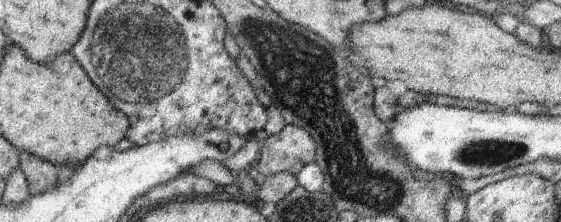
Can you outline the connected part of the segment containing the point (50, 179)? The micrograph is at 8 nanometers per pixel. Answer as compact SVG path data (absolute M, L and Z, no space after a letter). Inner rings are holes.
M25 150L19 153L19 163L22 173L28 181L28 189L31 195L46 193L48 189L56 187L60 179L56 168L58 165L39 159Z

